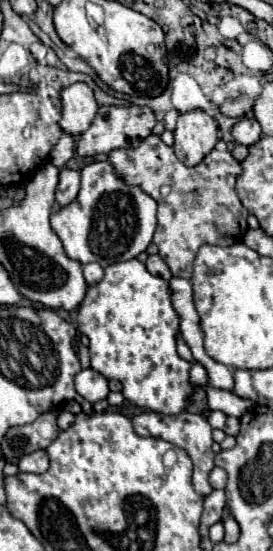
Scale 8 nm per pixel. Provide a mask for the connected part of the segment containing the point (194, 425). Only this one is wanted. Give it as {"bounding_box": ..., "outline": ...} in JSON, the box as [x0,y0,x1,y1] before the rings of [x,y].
{"bounding_box":[132,411,214,497],"outline":[[[146,411],[146,413],[140,413],[136,417],[132,417],[132,425],[134,425],[134,431],[142,437],[156,437],[156,439],[164,439],[176,447],[182,447],[192,463],[194,463],[194,489],[200,497],[206,497],[212,493],[212,487],[208,483],[208,475],[214,467],[214,451],[212,451],[212,427],[210,423],[196,415],[196,413],[188,413],[188,411],[182,411],[178,413],[176,417],[174,415],[160,415],[160,413],[154,413],[154,411]]]}

